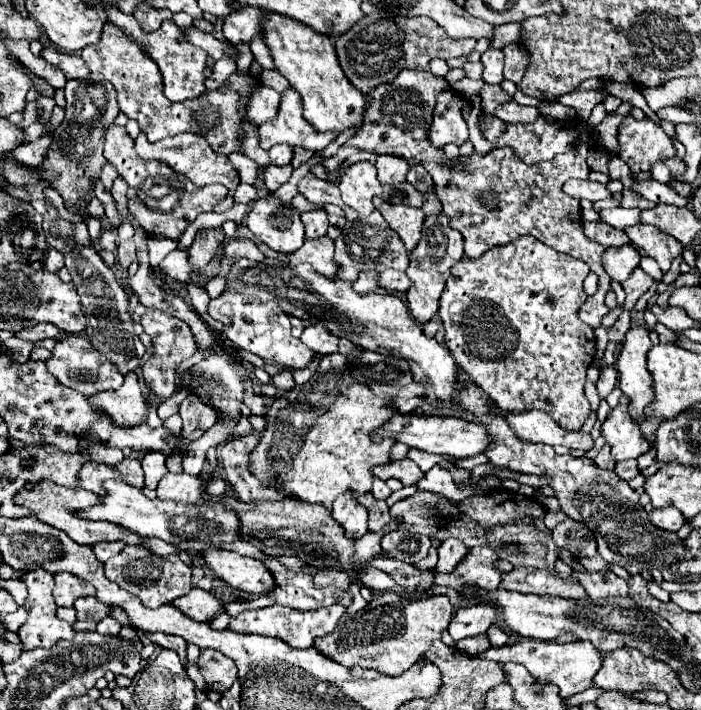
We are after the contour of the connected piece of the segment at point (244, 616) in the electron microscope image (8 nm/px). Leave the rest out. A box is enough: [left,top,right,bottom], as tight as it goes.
[229,603,347,649]

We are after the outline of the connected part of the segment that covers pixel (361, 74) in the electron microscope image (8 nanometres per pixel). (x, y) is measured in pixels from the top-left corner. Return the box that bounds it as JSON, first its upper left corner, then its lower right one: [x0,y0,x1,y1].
[335,11,475,93]

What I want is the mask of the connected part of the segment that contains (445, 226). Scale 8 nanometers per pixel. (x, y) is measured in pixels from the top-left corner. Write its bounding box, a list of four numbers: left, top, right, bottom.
[407,213,463,325]

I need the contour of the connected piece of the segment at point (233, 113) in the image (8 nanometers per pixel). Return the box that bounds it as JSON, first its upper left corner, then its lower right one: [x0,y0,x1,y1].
[81,23,269,165]

